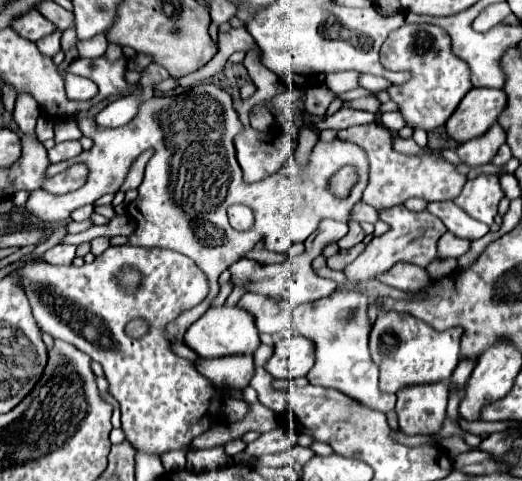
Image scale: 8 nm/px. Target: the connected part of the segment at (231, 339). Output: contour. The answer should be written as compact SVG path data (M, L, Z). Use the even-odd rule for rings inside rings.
M227 305L209 309L205 313L205 325L193 323L193 327L189 327L185 333L185 345L203 359L217 359L227 355L253 355L259 343L261 341L253 317L239 307L227 307Z

